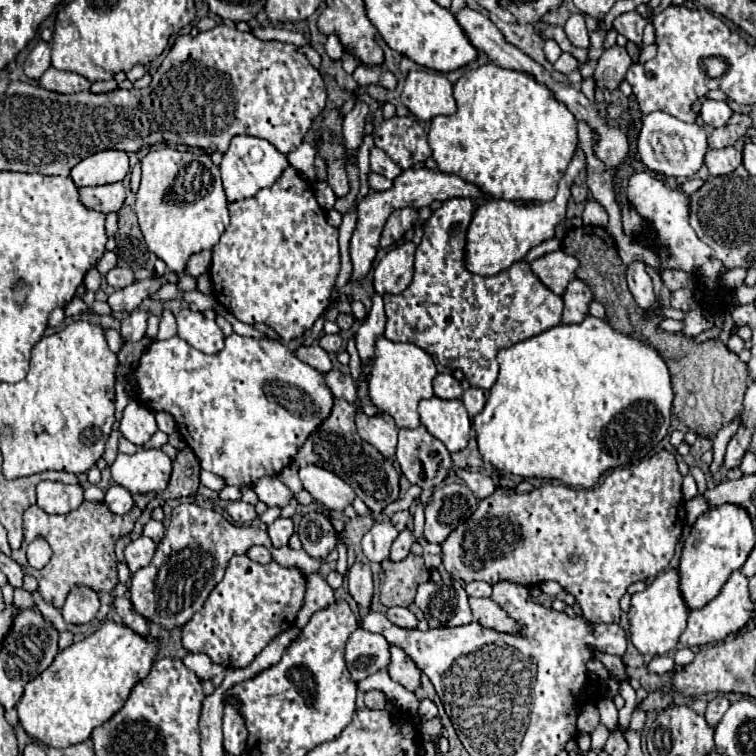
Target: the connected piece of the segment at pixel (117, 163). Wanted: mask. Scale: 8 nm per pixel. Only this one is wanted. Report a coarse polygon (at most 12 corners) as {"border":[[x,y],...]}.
{"border":[[102,150],[72,168],[78,188],[124,180],[128,154]]}

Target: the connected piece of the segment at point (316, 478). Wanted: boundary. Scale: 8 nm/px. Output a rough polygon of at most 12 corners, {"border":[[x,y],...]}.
{"border":[[314,464],[300,480],[314,500],[342,512],[356,498],[342,478]]}

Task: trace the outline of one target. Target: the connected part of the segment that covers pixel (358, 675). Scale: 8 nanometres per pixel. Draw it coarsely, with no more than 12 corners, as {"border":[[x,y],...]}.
{"border":[[358,628],[346,644],[354,682],[390,662],[384,636]]}

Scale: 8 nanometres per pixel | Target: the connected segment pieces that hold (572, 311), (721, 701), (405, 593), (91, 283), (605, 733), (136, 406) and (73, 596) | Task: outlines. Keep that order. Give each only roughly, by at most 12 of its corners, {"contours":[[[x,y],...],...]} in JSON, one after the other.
{"contours":[[[570,280],[562,322],[578,324],[588,314],[592,292],[582,280]],[[728,698],[708,702],[706,722],[716,726],[722,720],[726,708],[730,708]],[[422,556],[382,562],[380,602],[410,606],[430,580]],[[96,268],[86,274],[84,286],[92,292],[100,288],[102,276]],[[604,724],[592,732],[592,750],[602,752],[610,730]],[[132,398],[122,412],[122,436],[142,446],[158,426],[154,412]],[[74,586],[62,606],[66,622],[86,624],[100,608],[92,588]]]}

